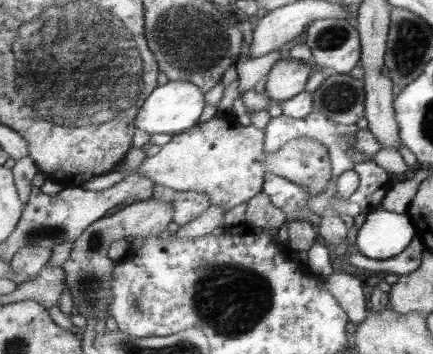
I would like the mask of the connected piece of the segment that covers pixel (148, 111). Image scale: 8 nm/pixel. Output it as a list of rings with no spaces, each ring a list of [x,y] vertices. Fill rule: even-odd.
[[[183,80],[169,81],[167,84],[159,85],[151,94],[150,98],[138,112],[135,126],[143,132],[152,134],[178,135],[186,130],[193,129],[197,125],[197,118],[204,106],[204,95],[193,82]]]

